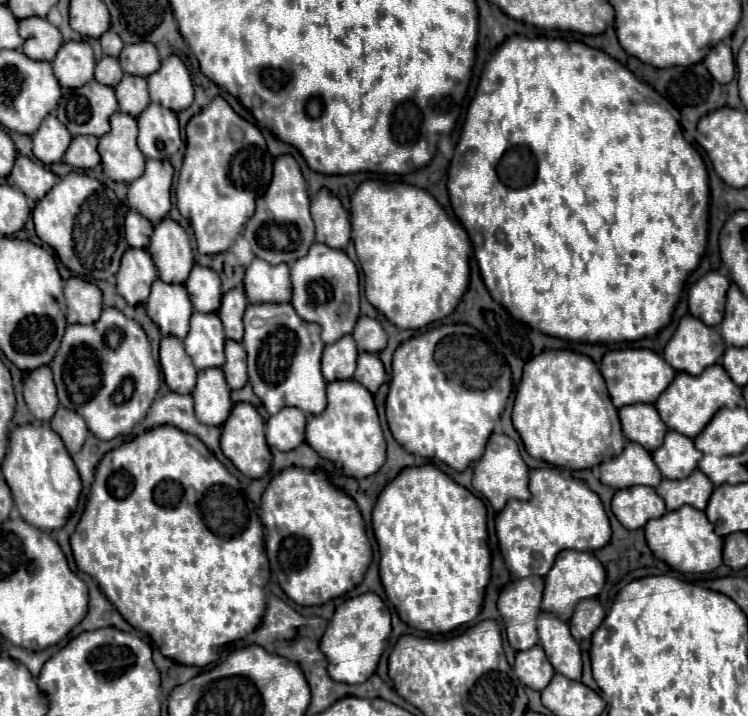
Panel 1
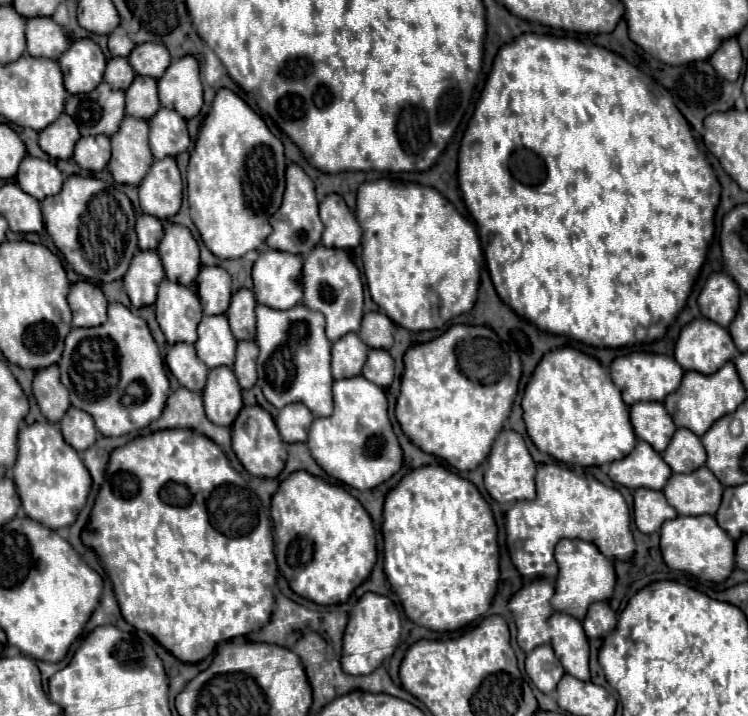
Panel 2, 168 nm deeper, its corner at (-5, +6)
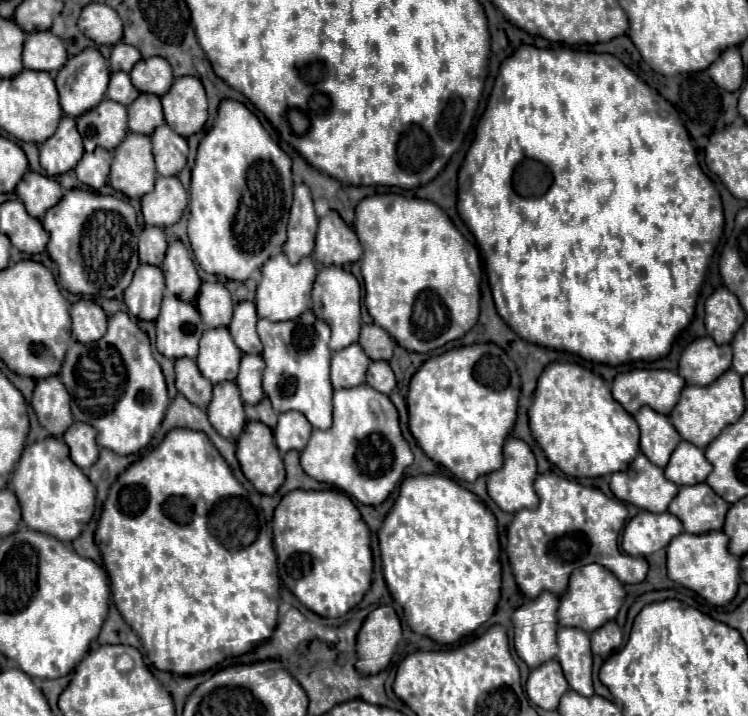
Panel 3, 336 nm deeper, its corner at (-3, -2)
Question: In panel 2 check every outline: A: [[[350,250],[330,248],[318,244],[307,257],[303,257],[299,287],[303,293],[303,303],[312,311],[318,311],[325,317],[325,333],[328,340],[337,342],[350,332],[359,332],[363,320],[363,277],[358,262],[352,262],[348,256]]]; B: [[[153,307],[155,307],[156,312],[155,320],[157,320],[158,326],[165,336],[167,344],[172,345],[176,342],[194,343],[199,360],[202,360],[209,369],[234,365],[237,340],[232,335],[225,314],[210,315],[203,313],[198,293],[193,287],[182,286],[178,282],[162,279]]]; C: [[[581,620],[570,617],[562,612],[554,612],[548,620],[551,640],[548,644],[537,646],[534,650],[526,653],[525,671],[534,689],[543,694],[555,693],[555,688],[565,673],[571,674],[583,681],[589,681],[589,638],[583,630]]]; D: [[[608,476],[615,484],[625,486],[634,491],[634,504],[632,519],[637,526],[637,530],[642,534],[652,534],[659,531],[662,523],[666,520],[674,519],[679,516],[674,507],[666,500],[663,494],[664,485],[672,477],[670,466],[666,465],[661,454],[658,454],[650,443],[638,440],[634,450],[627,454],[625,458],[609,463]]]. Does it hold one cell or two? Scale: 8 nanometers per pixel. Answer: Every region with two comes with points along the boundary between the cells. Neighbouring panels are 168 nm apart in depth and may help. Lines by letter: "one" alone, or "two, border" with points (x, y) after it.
A: one
B: two, border (203, 313), (197, 323), (195, 343)
C: two, border (548, 643), (551, 645), (553, 654), (561, 663), (565, 672)
D: two, border (633, 490), (636, 487), (642, 486), (662, 491)

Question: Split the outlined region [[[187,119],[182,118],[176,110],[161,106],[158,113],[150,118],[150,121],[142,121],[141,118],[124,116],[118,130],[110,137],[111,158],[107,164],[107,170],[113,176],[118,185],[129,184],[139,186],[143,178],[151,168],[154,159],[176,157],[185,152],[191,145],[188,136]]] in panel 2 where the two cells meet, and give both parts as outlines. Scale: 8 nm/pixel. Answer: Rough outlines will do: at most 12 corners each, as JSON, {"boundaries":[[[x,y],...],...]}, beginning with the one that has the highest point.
{"boundaries":[[[164,106],[150,118],[149,145],[155,159],[189,148],[186,122]],[[125,115],[107,170],[138,187],[155,159],[148,121]]]}

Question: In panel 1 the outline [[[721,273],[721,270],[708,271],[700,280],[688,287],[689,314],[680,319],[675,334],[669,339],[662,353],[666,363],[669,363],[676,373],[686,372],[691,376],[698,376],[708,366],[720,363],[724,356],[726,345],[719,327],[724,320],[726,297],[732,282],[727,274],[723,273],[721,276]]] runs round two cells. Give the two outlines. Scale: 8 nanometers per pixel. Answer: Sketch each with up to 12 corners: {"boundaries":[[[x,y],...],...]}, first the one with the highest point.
{"boundaries":[[[708,271],[688,287],[689,313],[720,327],[730,279]],[[691,313],[662,357],[676,373],[698,376],[720,363],[718,327]]]}

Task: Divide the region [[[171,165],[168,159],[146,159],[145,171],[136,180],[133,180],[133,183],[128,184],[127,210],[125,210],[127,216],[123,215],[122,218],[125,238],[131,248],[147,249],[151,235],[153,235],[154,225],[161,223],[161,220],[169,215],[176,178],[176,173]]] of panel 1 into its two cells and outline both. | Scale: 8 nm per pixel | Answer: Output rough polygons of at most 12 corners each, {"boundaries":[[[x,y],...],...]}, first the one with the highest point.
{"boundaries":[[[146,159],[128,184],[127,209],[153,225],[168,217],[176,173]],[[133,209],[125,210],[129,247],[147,249],[154,225]]]}

